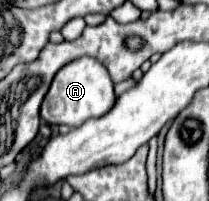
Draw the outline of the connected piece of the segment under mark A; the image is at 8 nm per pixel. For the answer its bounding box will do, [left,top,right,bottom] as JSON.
[40,56,114,128]

